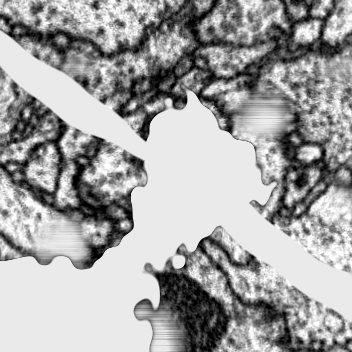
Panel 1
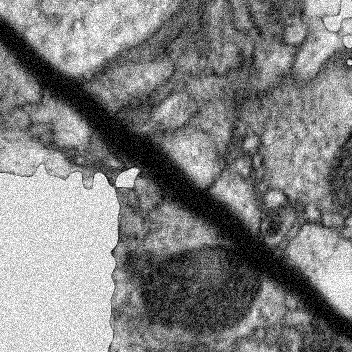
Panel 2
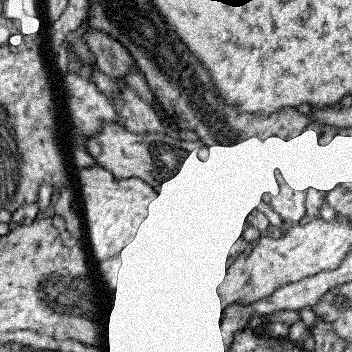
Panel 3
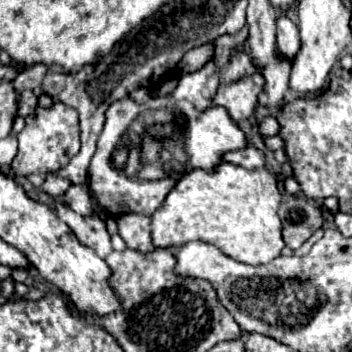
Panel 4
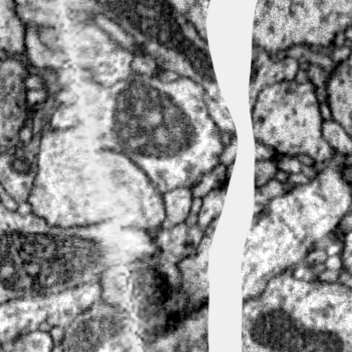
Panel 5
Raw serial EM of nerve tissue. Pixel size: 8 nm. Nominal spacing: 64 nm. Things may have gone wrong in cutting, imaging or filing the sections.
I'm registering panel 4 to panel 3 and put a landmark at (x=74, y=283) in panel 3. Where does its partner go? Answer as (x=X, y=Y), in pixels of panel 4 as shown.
(x=281, y=289)

